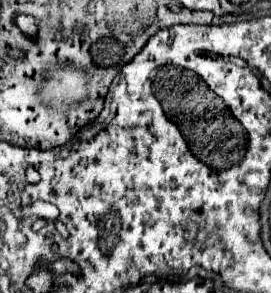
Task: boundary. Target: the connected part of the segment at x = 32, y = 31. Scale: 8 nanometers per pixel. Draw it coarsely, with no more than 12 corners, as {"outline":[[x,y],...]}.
{"outline":[[18,16],[18,28],[26,36],[36,36],[38,22],[34,16]]}

